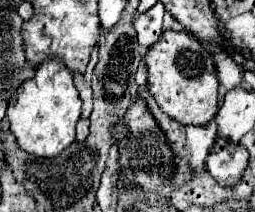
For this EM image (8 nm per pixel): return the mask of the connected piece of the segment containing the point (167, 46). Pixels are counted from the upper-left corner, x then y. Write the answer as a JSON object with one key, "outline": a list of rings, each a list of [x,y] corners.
{"outline":[[[167,30],[147,52],[147,84],[161,110],[181,124],[207,126],[219,110],[219,80],[213,56],[185,30]]]}

